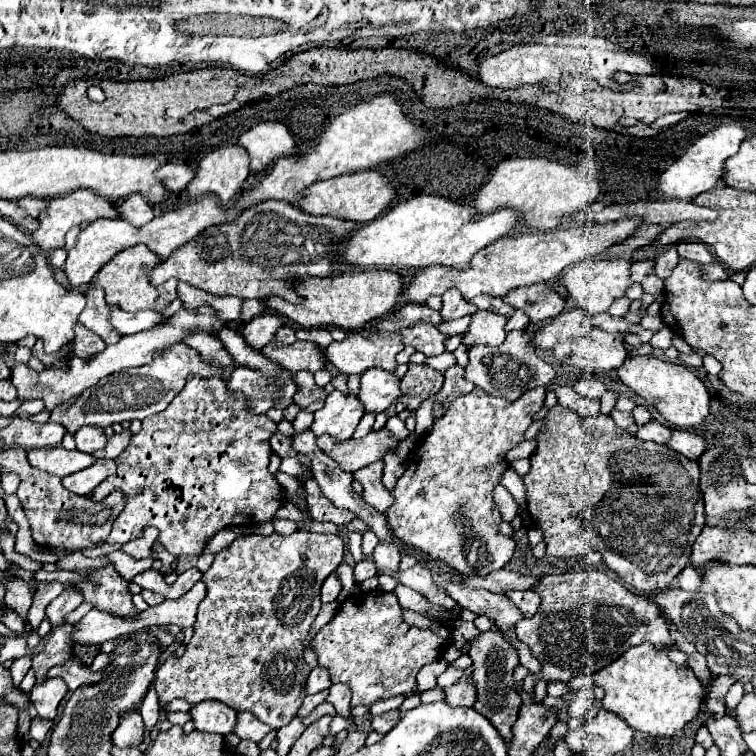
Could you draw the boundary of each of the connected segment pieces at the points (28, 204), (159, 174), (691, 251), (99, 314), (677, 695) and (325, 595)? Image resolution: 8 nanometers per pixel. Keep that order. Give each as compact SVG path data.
M20 198L20 200L18 200L18 206L20 206L22 210L26 210L32 218L38 218L40 212L46 210L48 202L46 202L46 200L40 200L40 198Z
M164 164L156 170L156 178L160 178L160 182L164 182L170 192L184 190L194 174L196 170L192 170L188 164Z
M678 242L678 254L682 258L690 258L700 264L716 264L718 262L718 258L702 242Z
M94 286L94 288L90 288L86 294L86 306L84 306L84 310L80 312L80 322L88 328L88 330L92 330L92 332L96 332L106 344L114 344L114 342L118 342L120 340L120 334L110 326L110 322L108 322L108 308L106 308L106 300L104 300L104 292L98 288L98 286Z
M648 642L632 646L632 650L624 652L616 662L598 670L592 680L604 690L602 708L618 714L634 730L652 736L672 736L698 714L704 700L704 686L694 672L688 666L674 664L666 652L656 650Z
M332 572L326 580L324 580L324 586L322 586L322 602L332 602L336 600L338 592L342 590L342 584L340 584L340 578L336 572Z

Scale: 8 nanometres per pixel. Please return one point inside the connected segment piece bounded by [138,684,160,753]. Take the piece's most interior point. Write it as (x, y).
(149, 709)

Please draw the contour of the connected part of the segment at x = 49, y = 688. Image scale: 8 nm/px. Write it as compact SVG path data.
M60 678L38 682L32 688L32 702L34 702L36 710L38 710L38 716L52 720L56 716L58 704L66 696L66 692L68 692L68 686Z

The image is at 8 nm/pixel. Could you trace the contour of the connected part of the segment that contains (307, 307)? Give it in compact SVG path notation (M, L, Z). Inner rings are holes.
M368 270L356 274L338 274L338 276L304 276L296 282L296 290L306 300L302 304L290 304L282 298L268 298L268 306L288 316L302 328L332 328L340 326L344 330L358 330L370 320L386 316L400 300L400 290L404 290L404 276L392 270Z

